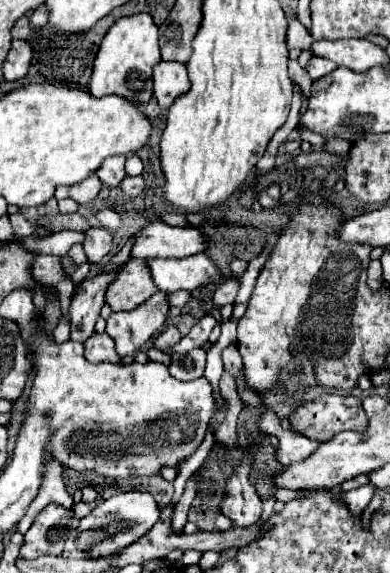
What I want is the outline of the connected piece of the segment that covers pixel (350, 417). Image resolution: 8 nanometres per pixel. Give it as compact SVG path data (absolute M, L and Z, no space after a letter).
M324 393L322 397L314 399L314 401L304 401L300 407L296 407L290 415L290 429L298 435L304 435L308 439L314 439L314 441L328 441L332 439L334 435L342 433L342 431L366 431L366 413L362 409L362 401L360 397L352 395L352 393Z

